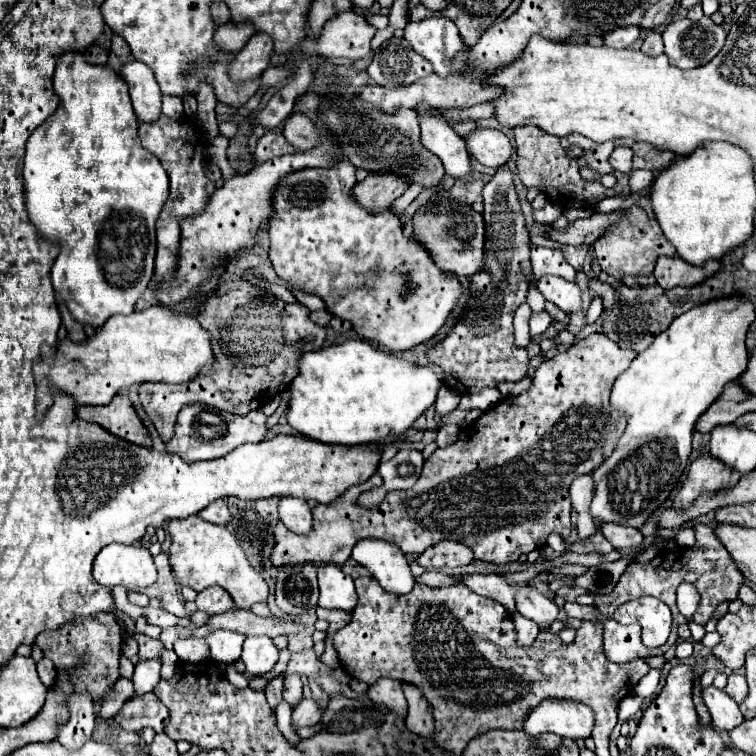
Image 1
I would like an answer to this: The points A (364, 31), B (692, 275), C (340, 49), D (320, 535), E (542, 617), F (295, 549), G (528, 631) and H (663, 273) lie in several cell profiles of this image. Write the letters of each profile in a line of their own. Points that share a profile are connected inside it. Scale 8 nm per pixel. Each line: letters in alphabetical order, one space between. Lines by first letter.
A C
B H
D F
E
G

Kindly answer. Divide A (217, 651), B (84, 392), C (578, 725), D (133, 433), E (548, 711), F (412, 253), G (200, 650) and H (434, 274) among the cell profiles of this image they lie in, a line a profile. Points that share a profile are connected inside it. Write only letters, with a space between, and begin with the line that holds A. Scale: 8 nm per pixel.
A
B
C E
D
F H
G

